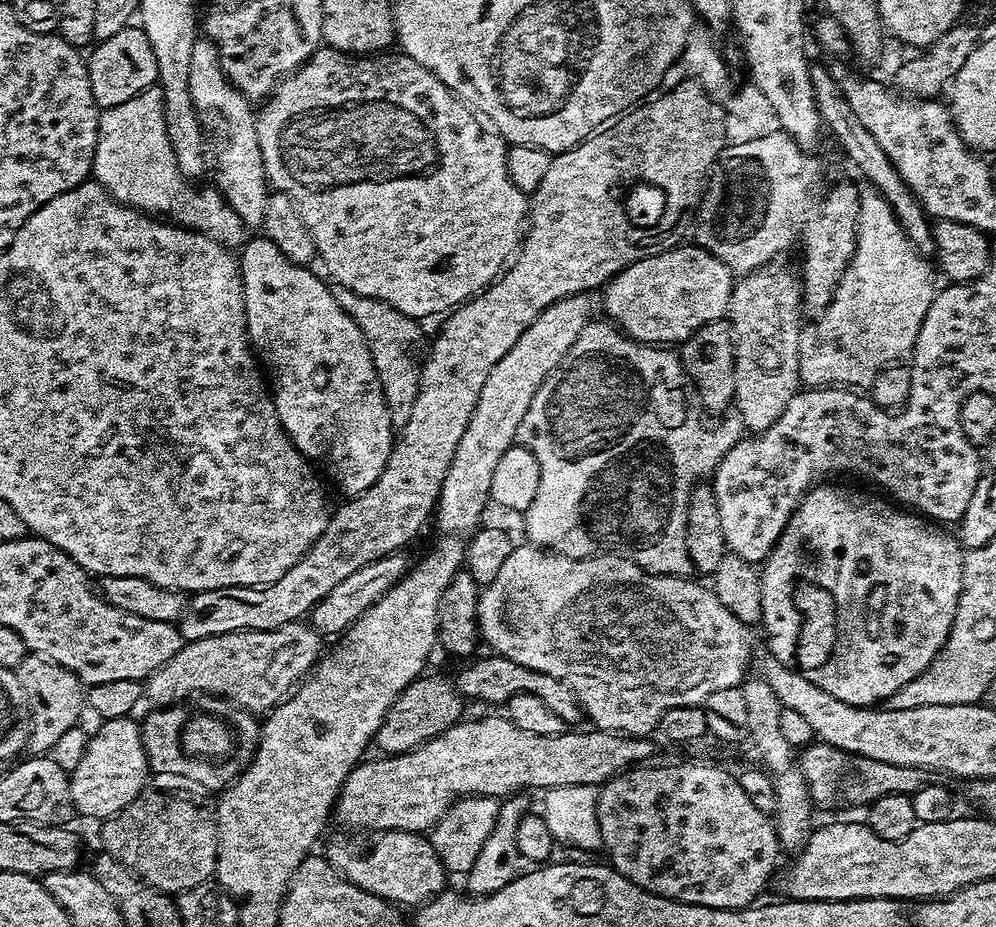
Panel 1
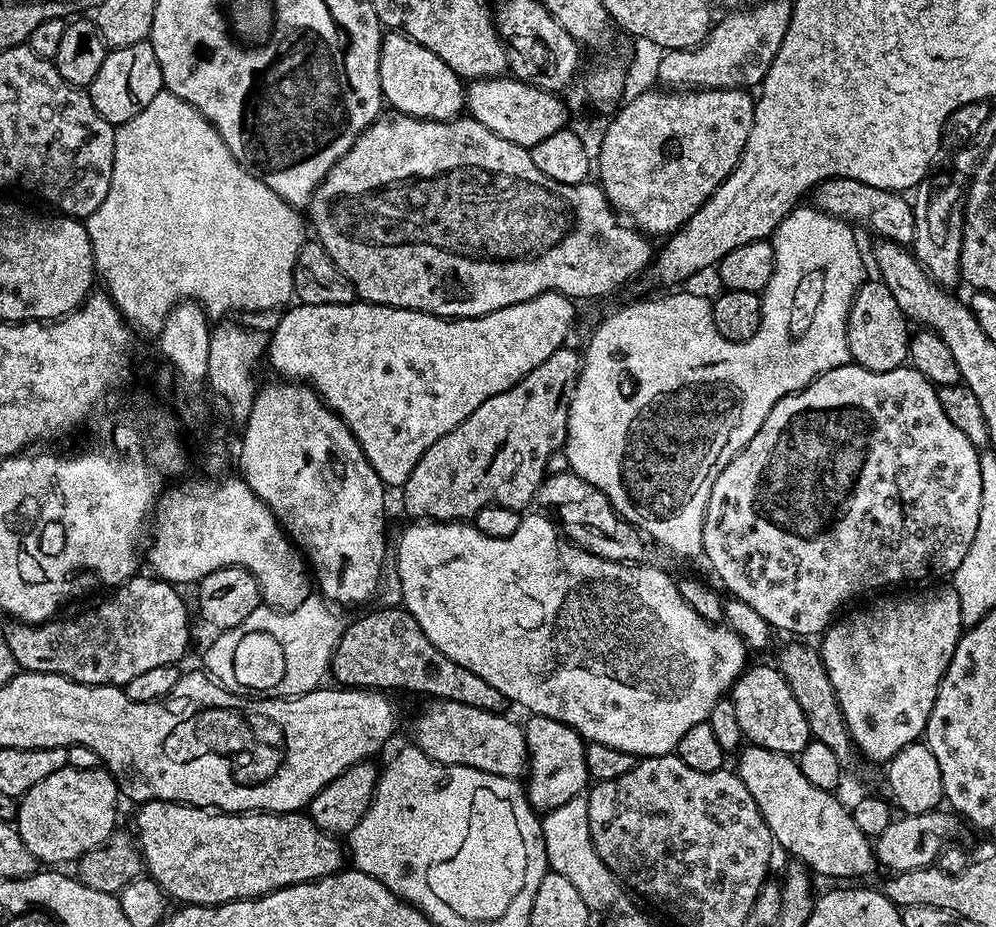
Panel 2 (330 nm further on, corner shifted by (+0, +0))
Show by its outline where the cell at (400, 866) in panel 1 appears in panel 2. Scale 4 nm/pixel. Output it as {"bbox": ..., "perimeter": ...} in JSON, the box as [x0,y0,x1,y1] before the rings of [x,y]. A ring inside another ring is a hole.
{"bbox":[135,800,346,906],"perimeter":[[[150,800],[139,805],[136,812],[136,832],[135,839],[140,846],[140,854],[144,858],[144,866],[147,875],[160,885],[163,892],[167,892],[173,901],[184,900],[185,905],[202,904],[205,906],[215,906],[218,904],[229,904],[231,900],[250,900],[258,896],[264,896],[267,892],[276,892],[280,888],[289,888],[292,884],[308,884],[312,880],[321,880],[327,876],[341,871],[346,864],[346,848],[340,844],[335,835],[331,832],[324,832],[307,814],[303,811],[285,812],[283,814],[273,814],[271,812],[253,812],[251,814],[225,814],[219,810],[209,810],[207,808],[197,808],[191,804],[177,804],[166,800]]]}

